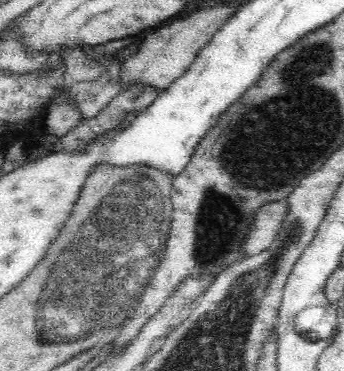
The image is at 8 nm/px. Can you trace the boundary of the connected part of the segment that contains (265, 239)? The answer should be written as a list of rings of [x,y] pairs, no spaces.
[[[288,202],[262,205],[258,214],[254,216],[254,224],[250,228],[250,234],[245,238],[246,244],[242,248],[244,251],[242,255],[250,257],[270,248],[286,214],[288,214]]]

